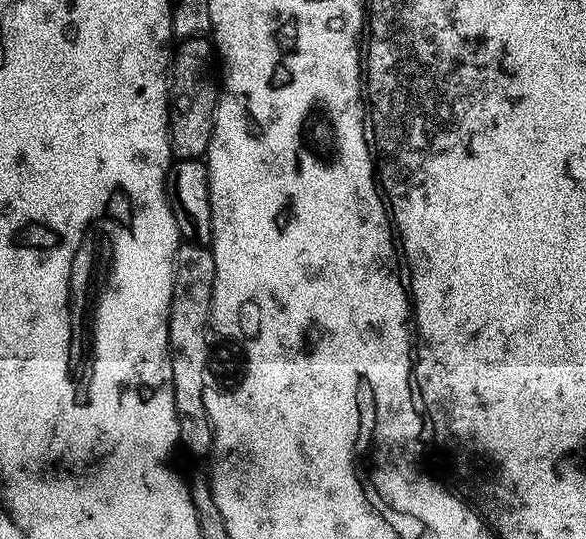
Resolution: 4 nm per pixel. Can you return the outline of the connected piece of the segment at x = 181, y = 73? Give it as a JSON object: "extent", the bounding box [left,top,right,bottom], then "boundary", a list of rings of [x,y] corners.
{"extent":[169,35,219,160],"boundary":[[[205,35],[178,40],[171,53],[169,78],[169,151],[176,160],[201,159],[208,154],[213,134],[213,120],[217,114],[218,96],[219,69],[215,64],[215,46],[212,40]]]}

